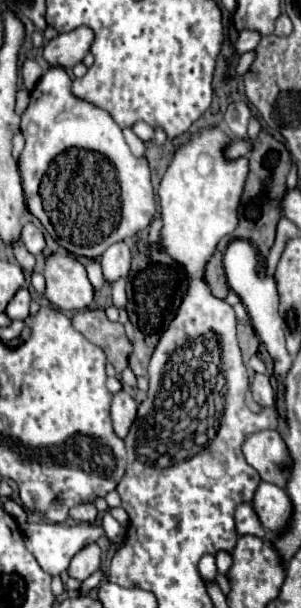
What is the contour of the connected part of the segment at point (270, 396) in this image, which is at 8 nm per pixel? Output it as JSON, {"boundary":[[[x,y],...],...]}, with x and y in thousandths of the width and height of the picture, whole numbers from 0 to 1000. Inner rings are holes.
{"boundary":[[[847,615],[841,628],[834,628],[834,645],[841,645],[841,658],[860,668],[914,668],[914,648],[907,648],[900,628],[880,615]]]}

